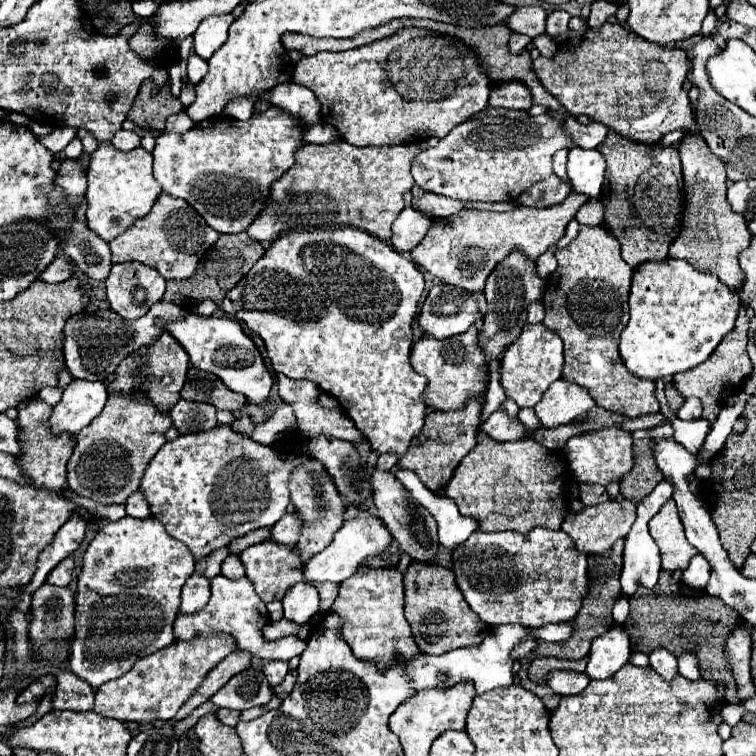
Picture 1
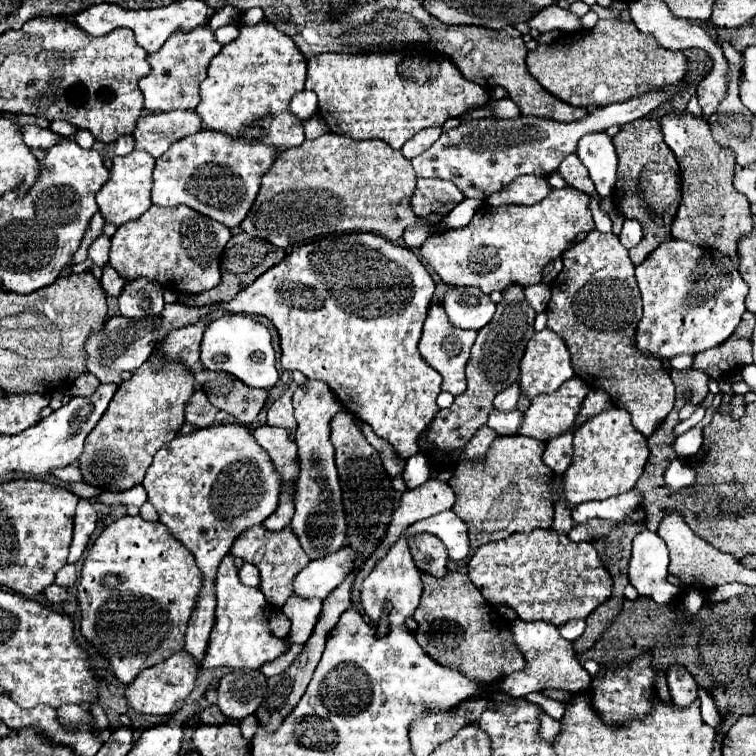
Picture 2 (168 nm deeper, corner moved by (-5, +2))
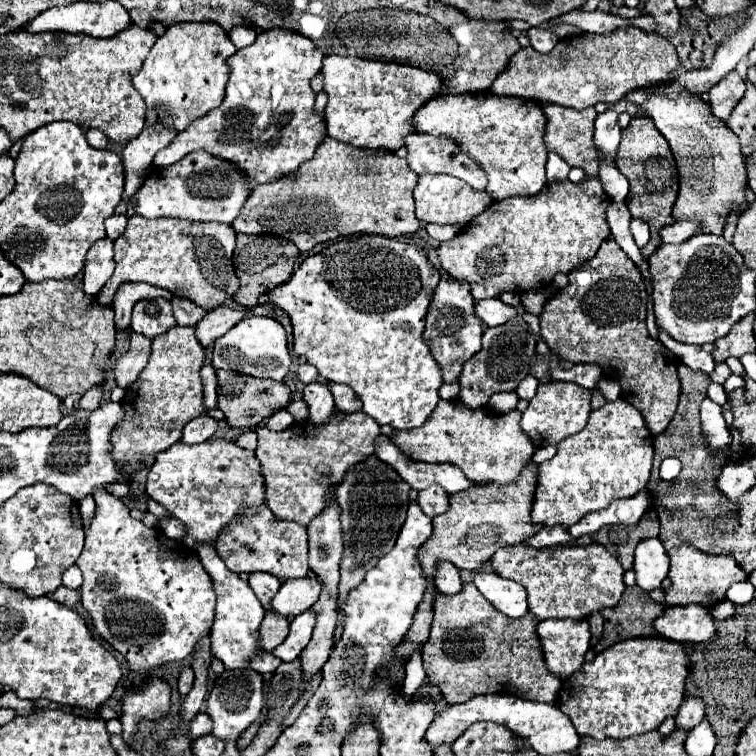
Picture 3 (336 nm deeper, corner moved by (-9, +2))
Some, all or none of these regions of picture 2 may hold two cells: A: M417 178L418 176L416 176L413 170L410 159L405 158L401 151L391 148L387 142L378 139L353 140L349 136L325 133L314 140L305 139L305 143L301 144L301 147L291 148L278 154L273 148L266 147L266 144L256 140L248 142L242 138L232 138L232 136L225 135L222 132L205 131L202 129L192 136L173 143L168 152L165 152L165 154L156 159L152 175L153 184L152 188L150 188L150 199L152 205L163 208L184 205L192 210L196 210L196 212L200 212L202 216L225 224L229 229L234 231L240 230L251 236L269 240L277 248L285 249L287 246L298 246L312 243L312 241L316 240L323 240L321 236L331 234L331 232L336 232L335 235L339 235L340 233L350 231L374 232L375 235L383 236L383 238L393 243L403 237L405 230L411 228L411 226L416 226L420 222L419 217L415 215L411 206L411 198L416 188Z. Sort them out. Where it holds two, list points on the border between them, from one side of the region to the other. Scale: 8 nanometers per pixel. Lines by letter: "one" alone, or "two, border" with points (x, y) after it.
A: two, border (279, 154), (261, 176), (258, 191), (247, 214), (238, 224), (238, 229)

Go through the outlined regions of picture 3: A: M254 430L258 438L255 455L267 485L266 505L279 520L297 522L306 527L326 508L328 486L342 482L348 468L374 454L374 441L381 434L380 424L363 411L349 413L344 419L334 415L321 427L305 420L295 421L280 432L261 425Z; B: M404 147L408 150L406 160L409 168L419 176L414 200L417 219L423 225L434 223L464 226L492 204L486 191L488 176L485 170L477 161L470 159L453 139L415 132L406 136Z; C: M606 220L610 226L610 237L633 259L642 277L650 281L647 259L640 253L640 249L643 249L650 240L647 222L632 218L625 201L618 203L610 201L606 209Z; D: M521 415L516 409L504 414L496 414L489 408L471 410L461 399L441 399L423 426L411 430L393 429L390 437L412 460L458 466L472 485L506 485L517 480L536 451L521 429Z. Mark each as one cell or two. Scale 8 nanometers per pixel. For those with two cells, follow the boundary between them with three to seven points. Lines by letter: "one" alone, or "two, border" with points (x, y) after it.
A: one
B: two, border (419, 176), (424, 173), (453, 175), (463, 179), (474, 189), (485, 191)
C: two, border (632, 218), (629, 221), (629, 230), (634, 243), (639, 249)
D: one

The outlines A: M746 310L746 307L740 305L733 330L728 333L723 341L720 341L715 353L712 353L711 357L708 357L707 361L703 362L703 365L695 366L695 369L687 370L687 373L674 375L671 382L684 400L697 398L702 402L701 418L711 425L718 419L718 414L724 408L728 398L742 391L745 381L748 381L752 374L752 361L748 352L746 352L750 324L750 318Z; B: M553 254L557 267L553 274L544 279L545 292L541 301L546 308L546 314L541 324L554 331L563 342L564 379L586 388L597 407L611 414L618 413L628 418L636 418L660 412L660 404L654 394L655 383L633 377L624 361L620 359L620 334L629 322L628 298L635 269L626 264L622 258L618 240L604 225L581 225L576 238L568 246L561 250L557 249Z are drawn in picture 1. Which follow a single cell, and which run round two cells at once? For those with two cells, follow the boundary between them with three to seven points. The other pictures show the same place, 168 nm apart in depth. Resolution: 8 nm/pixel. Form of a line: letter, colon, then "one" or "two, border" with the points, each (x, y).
A: one
B: one

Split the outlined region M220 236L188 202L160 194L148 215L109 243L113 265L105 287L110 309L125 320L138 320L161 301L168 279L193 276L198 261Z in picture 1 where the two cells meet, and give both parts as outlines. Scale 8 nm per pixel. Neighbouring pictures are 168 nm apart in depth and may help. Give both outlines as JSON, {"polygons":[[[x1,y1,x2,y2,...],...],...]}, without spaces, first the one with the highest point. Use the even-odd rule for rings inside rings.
{"polygons":[[[163,193,148,215,139,218,132,227,109,243,111,262,138,261,158,270,166,280,186,279,193,276,198,261,220,236,188,202]],[[138,261,113,263,110,275,105,280,107,301,110,309,125,320,136,321,148,313,153,304,161,301,166,289,167,280,158,270]]]}

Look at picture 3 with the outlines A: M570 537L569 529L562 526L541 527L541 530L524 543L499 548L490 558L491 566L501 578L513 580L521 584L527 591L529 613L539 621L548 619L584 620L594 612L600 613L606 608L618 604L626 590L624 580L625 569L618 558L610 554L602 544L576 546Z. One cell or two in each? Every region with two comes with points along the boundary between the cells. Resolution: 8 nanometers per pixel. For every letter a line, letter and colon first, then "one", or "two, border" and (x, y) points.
A: two, border (524, 543), (535, 547), (572, 544)

